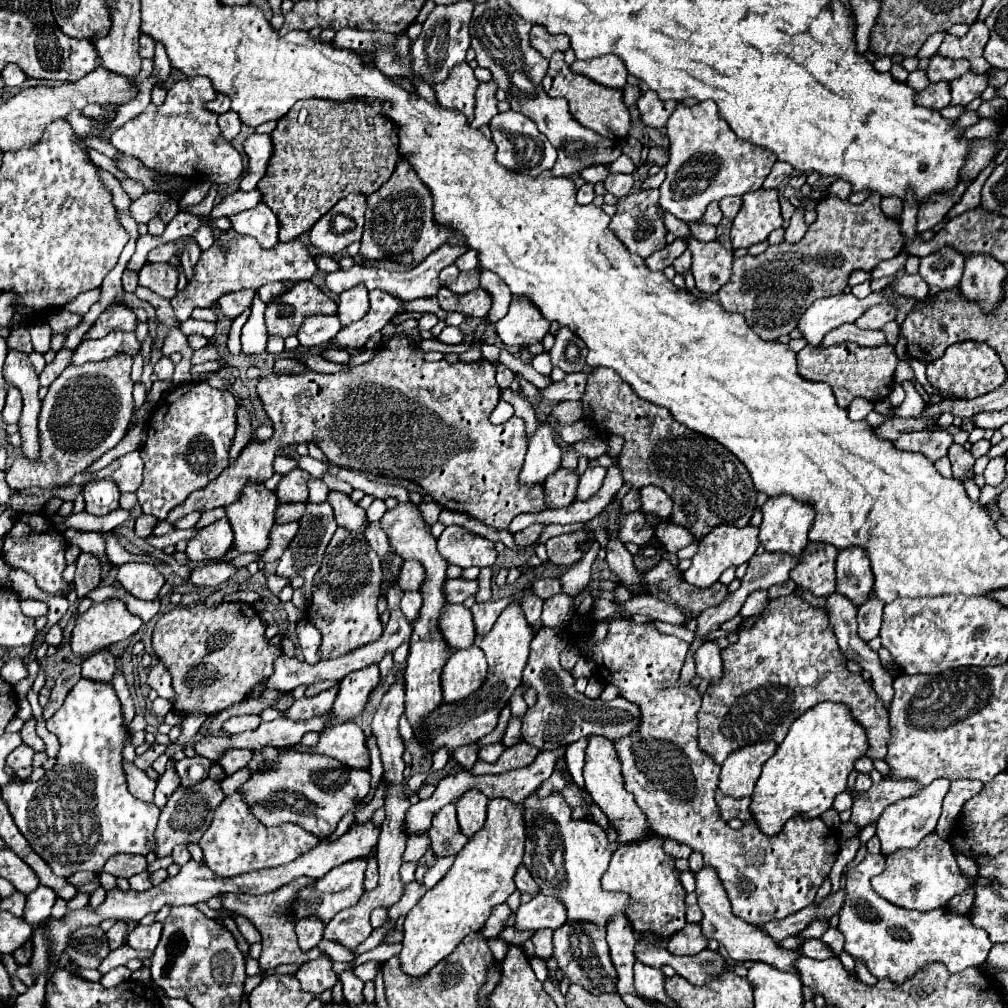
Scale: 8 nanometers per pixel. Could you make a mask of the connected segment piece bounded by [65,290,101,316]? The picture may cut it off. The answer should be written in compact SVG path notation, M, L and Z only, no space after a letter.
M99 290L83 292L83 294L77 296L75 302L69 302L69 304L65 306L65 310L71 310L71 312L75 312L75 314L79 314L79 316L85 316L85 314L89 312L89 308L91 308L95 302L99 302L99 298L101 298L101 292L99 292Z

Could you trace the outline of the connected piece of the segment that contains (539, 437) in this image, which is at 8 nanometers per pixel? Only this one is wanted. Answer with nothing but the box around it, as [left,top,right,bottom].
[521,424,561,484]

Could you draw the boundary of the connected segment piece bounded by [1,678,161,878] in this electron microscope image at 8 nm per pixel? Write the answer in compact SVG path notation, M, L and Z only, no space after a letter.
M81 678L67 694L63 706L47 720L47 728L59 738L55 768L45 770L45 776L37 782L25 782L25 784L11 782L5 788L1 788L1 794L9 806L9 812L17 828L27 838L31 848L51 866L55 876L69 878L81 870L99 874L103 872L105 862L115 854L125 852L125 854L147 856L149 852L155 852L153 832L161 810L155 804L137 800L127 790L125 772L121 768L125 728L123 728L121 704L113 686Z

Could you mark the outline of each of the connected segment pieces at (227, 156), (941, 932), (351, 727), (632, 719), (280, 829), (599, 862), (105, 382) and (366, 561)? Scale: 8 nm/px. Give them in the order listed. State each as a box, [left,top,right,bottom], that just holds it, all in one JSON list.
[[109,77,243,184],[837,854,993,984],[293,722,369,768],[523,628,639,750],[201,794,319,876],[523,792,629,926],[7,356,133,490],[307,528,383,658]]

